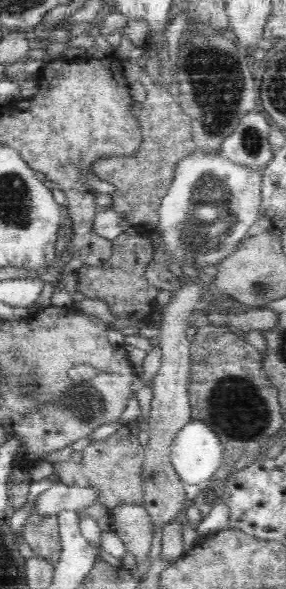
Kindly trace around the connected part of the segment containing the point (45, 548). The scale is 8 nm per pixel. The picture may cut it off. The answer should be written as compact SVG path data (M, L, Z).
M32 506L20 533L21 539L32 548L33 555L56 565L61 551L58 515L40 516Z

